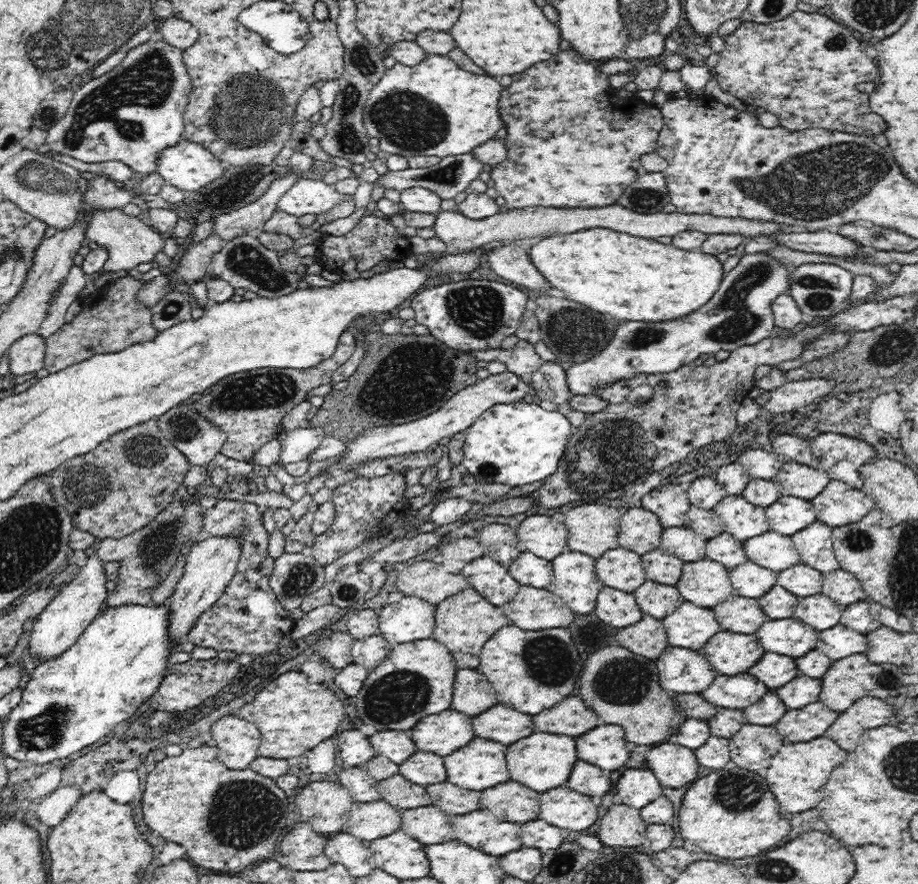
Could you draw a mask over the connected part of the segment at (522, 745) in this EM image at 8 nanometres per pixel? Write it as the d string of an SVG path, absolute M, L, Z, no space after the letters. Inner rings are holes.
M534 732L532 736L522 738L522 740L514 742L512 746L508 746L506 760L508 760L508 770L510 770L512 780L516 780L536 792L546 792L562 786L568 780L570 770L578 758L576 758L576 744L572 738L562 736L562 734Z

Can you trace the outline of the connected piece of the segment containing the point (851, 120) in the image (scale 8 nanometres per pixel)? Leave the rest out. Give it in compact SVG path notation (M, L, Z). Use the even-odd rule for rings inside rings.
M799 9L790 14L790 16L776 22L771 22L770 24L744 21L743 25L738 27L733 34L725 37L727 45L724 51L720 52L718 65L712 69L712 74L723 90L730 92L730 94L733 94L733 96L745 102L750 108L755 109L760 106L764 108L766 112L772 112L772 114L778 116L779 125L786 130L796 132L806 129L824 129L869 137L872 136L872 134L882 134L882 132L886 130L886 121L884 121L880 115L870 110L870 106L868 106L869 95L860 92L860 90L856 90L856 86L862 84L862 82L876 83L879 78L879 67L875 62L872 62L872 60L866 60L868 56L862 52L862 44L858 42L860 36L854 38L850 30L849 27L840 26L840 24L824 14L804 12ZM834 38L840 38L840 44L834 44Z

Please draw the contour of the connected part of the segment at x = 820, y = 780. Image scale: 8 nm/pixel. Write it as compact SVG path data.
M816 738L812 742L797 742L784 744L780 748L780 752L771 758L770 768L766 774L768 786L770 790L776 794L778 802L780 802L780 810L782 812L790 812L790 814L798 814L804 810L814 808L822 796L822 786L826 784L830 772L840 766L846 760L846 750L842 750L838 744L834 744L831 738Z

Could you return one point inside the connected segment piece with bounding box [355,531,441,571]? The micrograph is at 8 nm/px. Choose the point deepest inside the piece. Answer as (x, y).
(402, 551)

